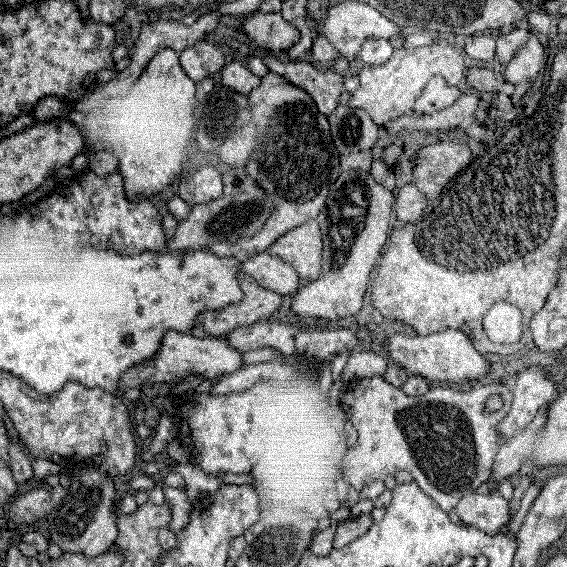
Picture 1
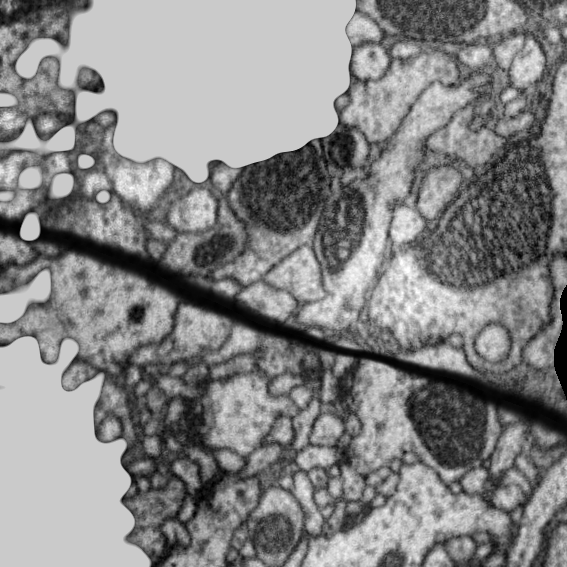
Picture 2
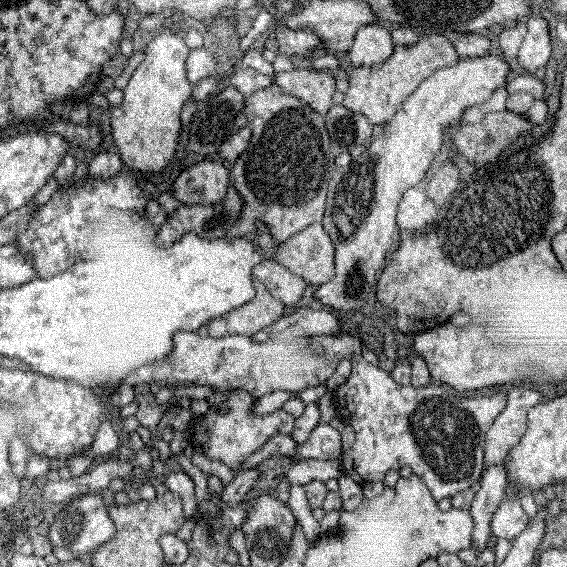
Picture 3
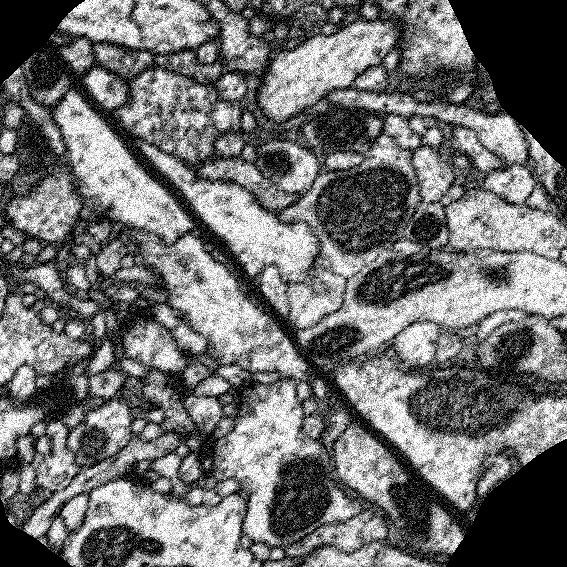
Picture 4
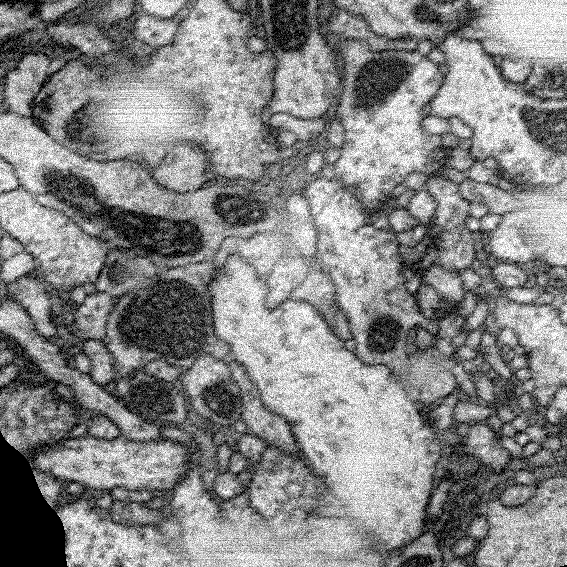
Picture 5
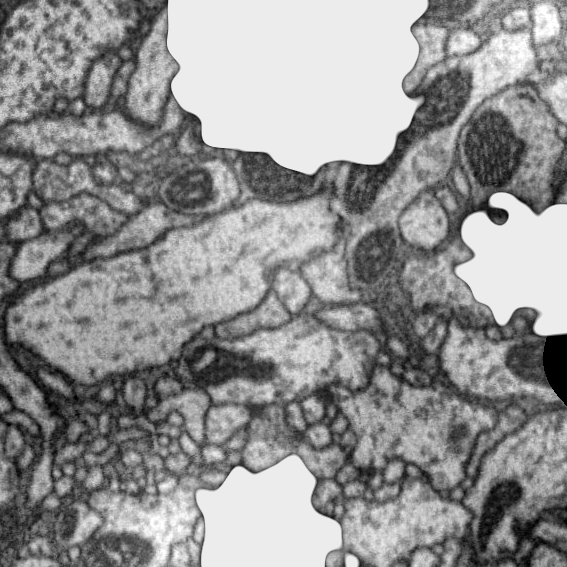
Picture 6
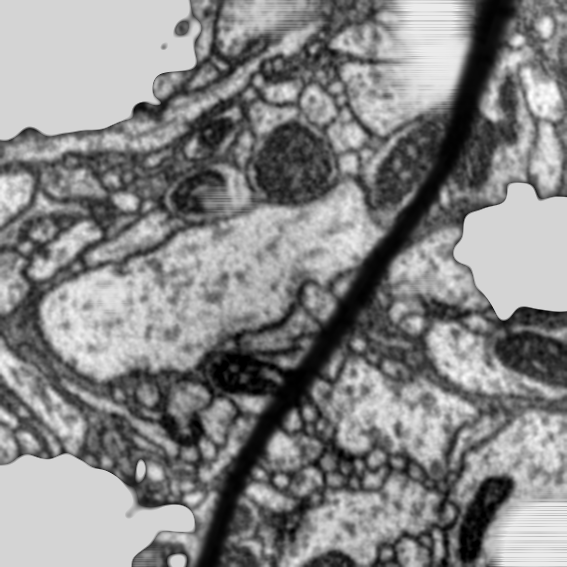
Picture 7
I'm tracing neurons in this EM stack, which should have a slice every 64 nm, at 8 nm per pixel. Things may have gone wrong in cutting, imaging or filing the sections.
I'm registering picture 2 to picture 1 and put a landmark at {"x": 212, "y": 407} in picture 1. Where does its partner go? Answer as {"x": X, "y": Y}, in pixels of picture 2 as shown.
{"x": 218, "y": 389}

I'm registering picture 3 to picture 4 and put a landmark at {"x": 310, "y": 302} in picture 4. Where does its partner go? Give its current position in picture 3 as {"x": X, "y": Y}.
{"x": 315, "y": 262}

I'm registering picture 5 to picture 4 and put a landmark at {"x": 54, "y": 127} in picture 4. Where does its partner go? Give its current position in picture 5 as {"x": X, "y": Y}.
{"x": 432, "y": 523}

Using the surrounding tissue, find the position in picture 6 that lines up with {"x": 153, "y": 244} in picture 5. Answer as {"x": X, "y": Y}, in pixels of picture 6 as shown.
{"x": 358, "y": 169}

